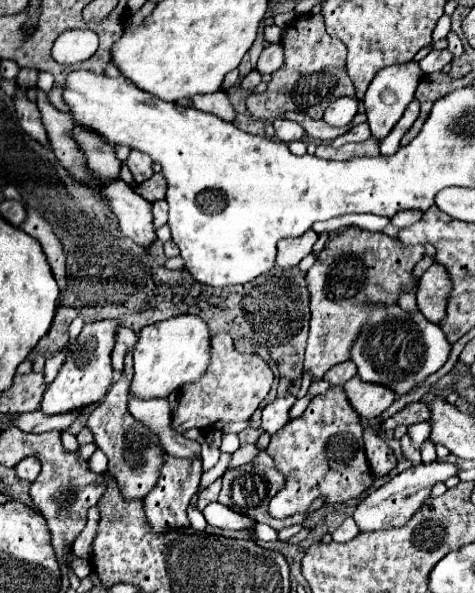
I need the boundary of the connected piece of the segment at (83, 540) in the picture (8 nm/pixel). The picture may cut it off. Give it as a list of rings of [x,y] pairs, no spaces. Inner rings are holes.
[[[90,510],[88,512],[88,524],[86,528],[80,532],[80,536],[76,538],[76,542],[72,544],[72,550],[78,558],[88,558],[92,552],[92,538],[96,536],[96,524],[98,524],[98,512]]]

